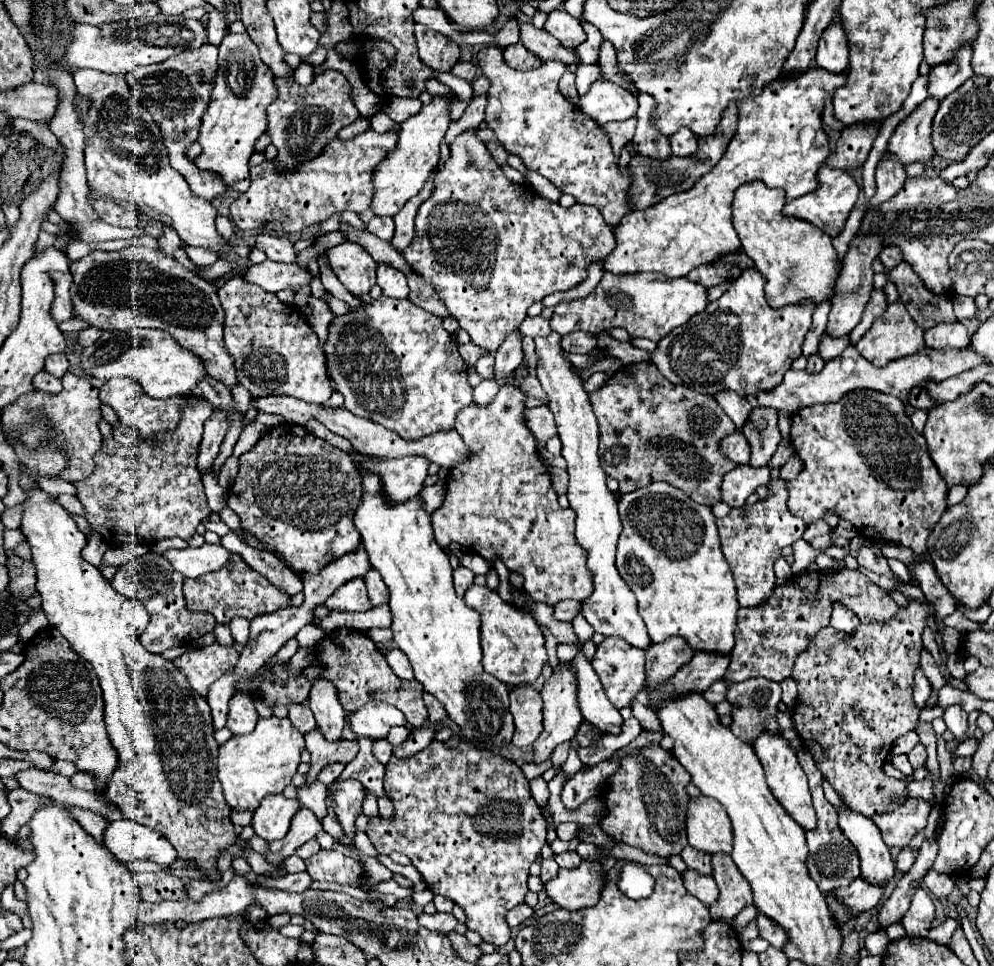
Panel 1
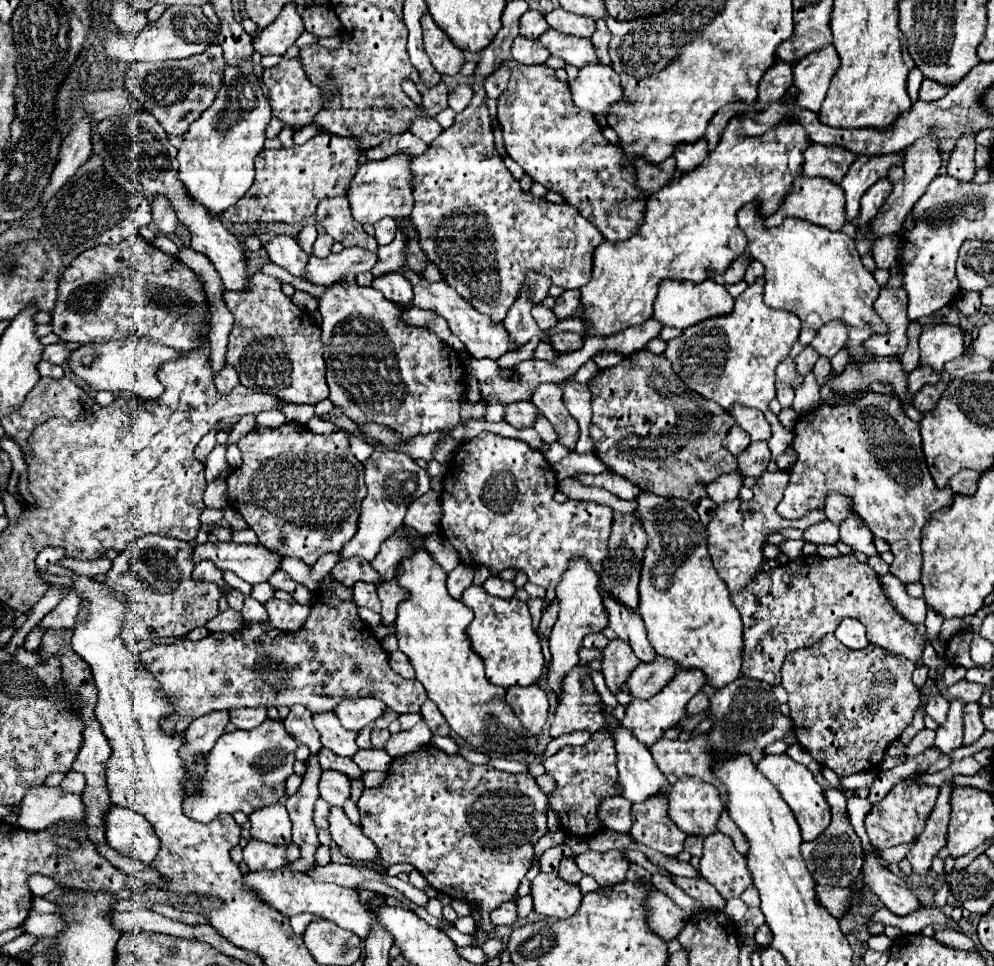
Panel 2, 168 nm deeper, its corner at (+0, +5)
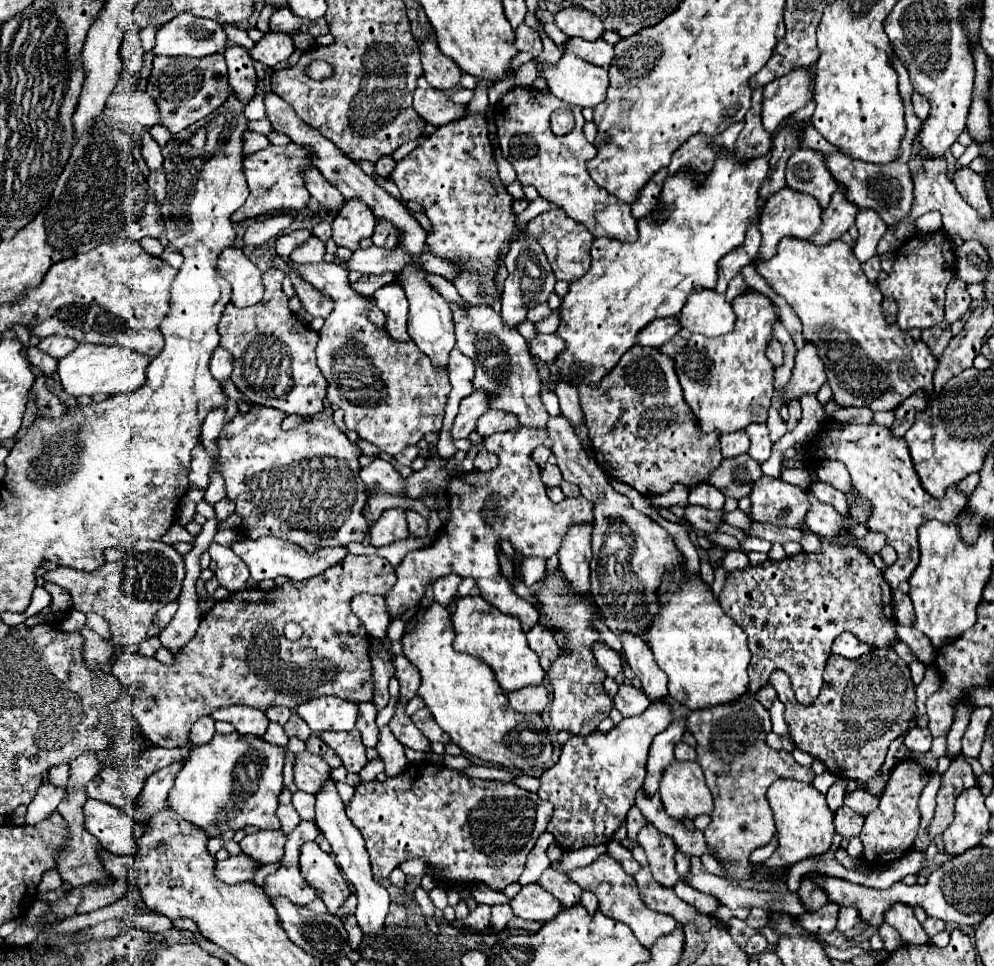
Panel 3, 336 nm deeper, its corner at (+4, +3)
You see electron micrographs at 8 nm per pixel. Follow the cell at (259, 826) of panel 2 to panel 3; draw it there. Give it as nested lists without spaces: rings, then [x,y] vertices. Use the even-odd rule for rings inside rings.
[[[259,830],[255,834],[247,834],[241,842],[241,854],[255,860],[257,866],[273,864],[283,858],[283,846],[285,846],[285,834],[281,830]]]

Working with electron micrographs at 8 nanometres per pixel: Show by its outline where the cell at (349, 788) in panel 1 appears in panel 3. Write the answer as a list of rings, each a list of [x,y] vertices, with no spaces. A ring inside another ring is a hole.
[[[307,750],[295,754],[293,782],[297,790],[315,794],[321,788],[321,784],[329,778],[331,778],[331,768],[327,766],[327,762],[321,756],[311,754]]]

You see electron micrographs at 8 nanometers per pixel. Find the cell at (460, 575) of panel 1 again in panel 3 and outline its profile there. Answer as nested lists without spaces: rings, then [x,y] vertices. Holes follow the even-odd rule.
[[[449,574],[449,576],[443,576],[435,582],[433,586],[433,594],[435,594],[435,602],[439,602],[441,606],[447,606],[455,594],[457,594],[457,586],[459,586],[461,578],[455,576],[455,574]]]

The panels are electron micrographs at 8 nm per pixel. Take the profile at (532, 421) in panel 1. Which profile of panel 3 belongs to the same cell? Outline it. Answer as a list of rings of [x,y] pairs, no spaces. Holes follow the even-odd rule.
[[[487,410],[487,414],[483,414],[483,418],[479,418],[475,432],[481,438],[487,438],[495,432],[507,432],[517,426],[519,426],[519,420],[513,414],[503,412],[503,410]]]

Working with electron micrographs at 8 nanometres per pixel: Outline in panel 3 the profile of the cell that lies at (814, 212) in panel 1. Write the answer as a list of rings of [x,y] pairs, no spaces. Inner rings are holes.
[[[783,188],[777,194],[773,194],[761,214],[761,234],[763,234],[763,244],[759,248],[759,258],[757,260],[769,260],[777,254],[777,244],[781,238],[799,238],[799,240],[807,240],[809,236],[813,236],[817,232],[817,228],[821,226],[821,212],[819,204],[815,202],[815,198],[807,196],[807,194],[799,194],[791,188]]]

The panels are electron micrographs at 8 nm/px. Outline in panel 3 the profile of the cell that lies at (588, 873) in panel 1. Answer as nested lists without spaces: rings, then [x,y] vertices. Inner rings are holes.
[[[539,884],[523,886],[519,894],[509,902],[509,906],[513,908],[515,916],[523,920],[537,920],[537,922],[549,922],[561,912],[559,900],[553,898]]]

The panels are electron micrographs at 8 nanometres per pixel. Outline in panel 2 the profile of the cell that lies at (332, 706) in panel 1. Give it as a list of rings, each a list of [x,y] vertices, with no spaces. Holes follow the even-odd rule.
[[[333,712],[313,714],[313,724],[317,732],[321,734],[321,744],[329,750],[333,750],[339,756],[353,756],[359,746],[355,744],[357,734],[343,730],[339,724],[339,718],[335,718]]]

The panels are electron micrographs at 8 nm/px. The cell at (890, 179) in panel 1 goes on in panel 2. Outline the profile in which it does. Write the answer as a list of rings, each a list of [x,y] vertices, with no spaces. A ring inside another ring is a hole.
[[[887,178],[877,180],[865,194],[861,200],[861,218],[859,218],[859,226],[867,226],[871,222],[871,218],[877,214],[879,206],[885,202],[885,198],[891,194],[893,184]]]

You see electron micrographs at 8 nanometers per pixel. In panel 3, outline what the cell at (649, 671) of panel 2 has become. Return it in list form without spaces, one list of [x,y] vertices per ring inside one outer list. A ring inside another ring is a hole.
[[[621,684],[617,696],[613,698],[615,708],[625,716],[639,716],[641,712],[647,710],[649,698],[643,694],[641,688],[635,688],[633,684]]]

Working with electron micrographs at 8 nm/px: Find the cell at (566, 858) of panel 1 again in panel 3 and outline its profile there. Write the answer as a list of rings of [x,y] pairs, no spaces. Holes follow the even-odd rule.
[[[547,868],[539,876],[537,884],[541,884],[547,892],[551,892],[561,902],[563,908],[571,908],[571,906],[575,906],[575,904],[581,902],[583,890],[575,882],[571,882],[567,878],[567,874],[561,874],[561,872],[553,870],[553,868]]]

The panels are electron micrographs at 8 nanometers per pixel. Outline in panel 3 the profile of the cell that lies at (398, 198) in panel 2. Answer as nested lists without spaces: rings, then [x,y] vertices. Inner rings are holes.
[[[347,200],[343,210],[331,222],[333,226],[333,242],[337,246],[345,246],[355,252],[359,240],[369,238],[373,234],[375,216],[361,200]]]

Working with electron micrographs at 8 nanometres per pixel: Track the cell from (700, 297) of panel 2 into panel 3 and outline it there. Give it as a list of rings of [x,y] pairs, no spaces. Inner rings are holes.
[[[695,290],[679,314],[681,326],[703,336],[723,336],[733,330],[735,314],[725,294],[715,290]]]

